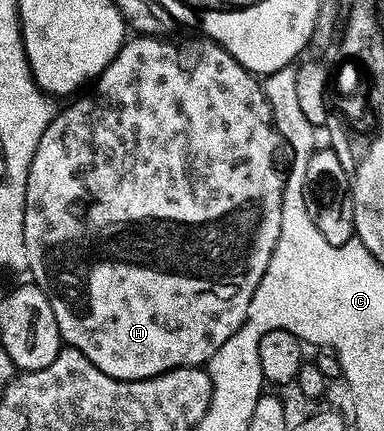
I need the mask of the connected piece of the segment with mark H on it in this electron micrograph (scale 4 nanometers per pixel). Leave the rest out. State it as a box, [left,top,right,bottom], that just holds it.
[23,35,286,380]

